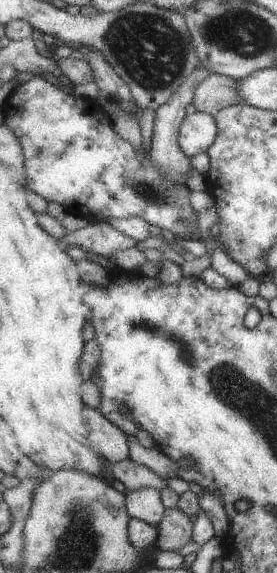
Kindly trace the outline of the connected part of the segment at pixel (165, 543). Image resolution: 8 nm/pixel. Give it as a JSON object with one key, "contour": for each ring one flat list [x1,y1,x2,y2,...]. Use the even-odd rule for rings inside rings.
{"contour":[[176,508,165,510,157,526,155,545,160,550,178,552,181,547,191,540,192,524,189,518]]}

